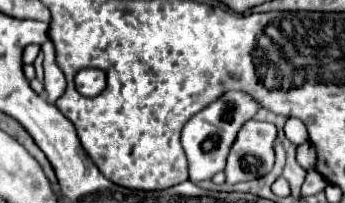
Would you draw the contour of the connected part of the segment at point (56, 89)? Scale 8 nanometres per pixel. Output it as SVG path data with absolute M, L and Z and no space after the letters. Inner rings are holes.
M50 40L42 46L42 52L44 52L44 88L48 92L50 102L56 102L56 98L60 98L66 90L66 78L54 62L54 44Z

